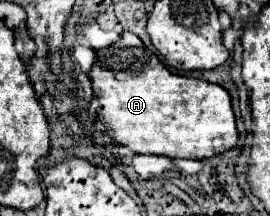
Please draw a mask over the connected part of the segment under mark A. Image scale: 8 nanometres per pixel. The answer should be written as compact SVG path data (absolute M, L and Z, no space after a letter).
M125 32L119 42L99 52L97 62L89 74L93 90L99 98L97 116L105 120L105 126L115 132L115 142L129 146L135 154L159 154L169 158L195 158L207 160L237 146L239 132L235 126L235 114L229 92L213 82L173 74L155 54L149 54L139 36Z

